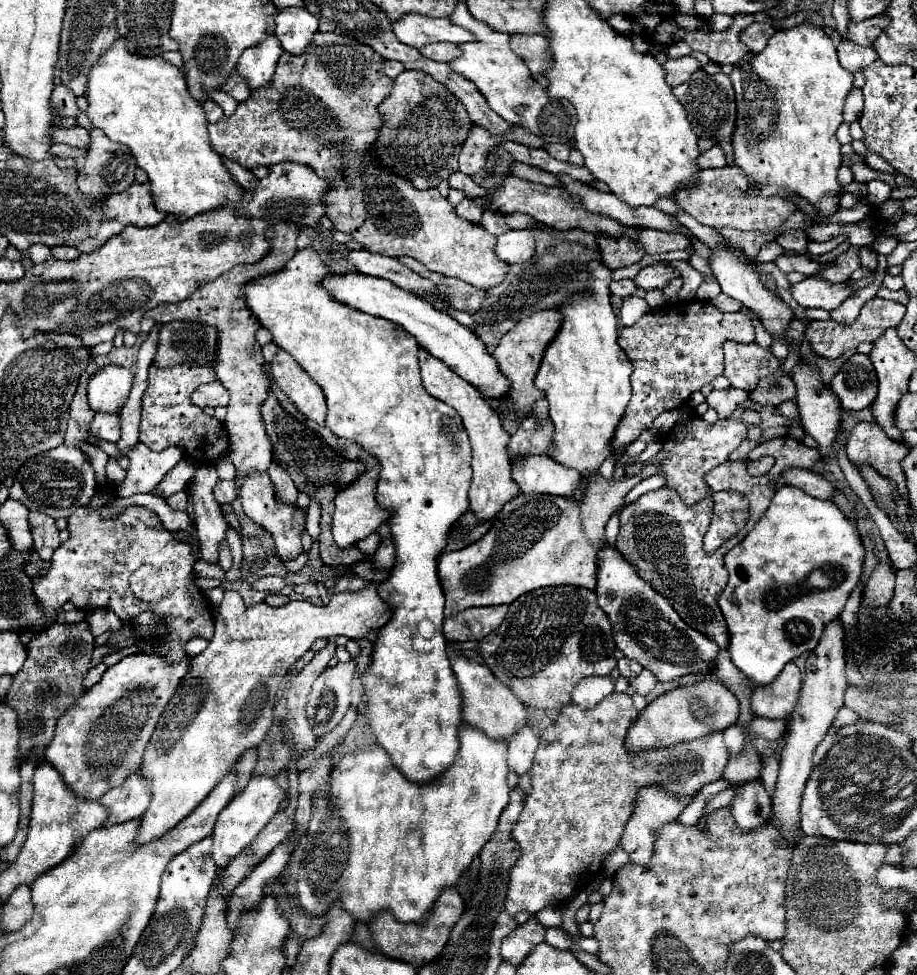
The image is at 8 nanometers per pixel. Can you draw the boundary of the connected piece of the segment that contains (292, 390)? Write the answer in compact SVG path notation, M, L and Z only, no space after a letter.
M278 349L276 357L270 363L272 377L280 385L280 389L294 401L294 405L318 425L324 423L326 417L326 399L310 375L292 359L292 355Z

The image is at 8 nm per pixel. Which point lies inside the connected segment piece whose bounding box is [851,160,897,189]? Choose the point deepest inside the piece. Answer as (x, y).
(862, 172)

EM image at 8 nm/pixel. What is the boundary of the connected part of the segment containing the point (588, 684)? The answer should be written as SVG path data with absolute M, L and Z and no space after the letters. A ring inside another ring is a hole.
M588 677L574 687L572 703L580 705L580 709L592 709L612 691L614 691L614 681L610 677Z

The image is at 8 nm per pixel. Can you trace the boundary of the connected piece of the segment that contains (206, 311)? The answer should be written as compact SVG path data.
M278 223L268 233L272 239L270 253L252 265L238 265L218 279L202 285L194 291L188 299L180 303L164 303L148 311L142 319L142 331L148 333L156 323L170 323L174 319L186 321L200 321L204 325L214 325L218 329L218 363L216 363L216 377L228 389L230 403L228 403L228 417L224 421L224 429L228 431L228 457L236 467L240 479L248 479L252 473L266 473L272 463L272 445L264 431L264 423L260 419L260 407L268 393L268 377L264 373L264 357L262 347L256 341L256 331L262 323L244 307L244 295L240 295L240 287L250 279L258 279L260 275L272 275L284 267L288 259L296 253L296 237L298 227L294 223Z

